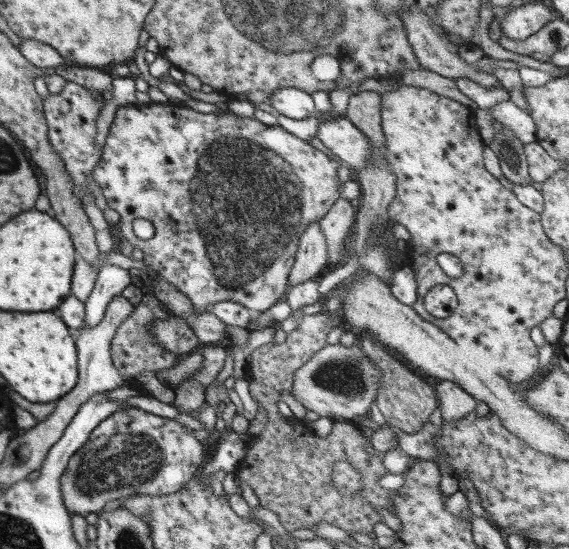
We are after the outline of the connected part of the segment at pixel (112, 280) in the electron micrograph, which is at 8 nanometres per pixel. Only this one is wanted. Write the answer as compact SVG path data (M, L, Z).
M104 263L100 267L91 296L84 302L86 309L84 329L96 326L105 315L112 298L132 284L128 271L112 263Z

